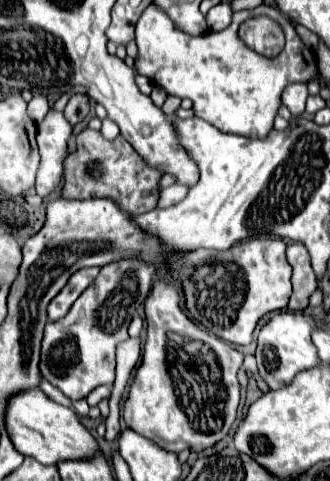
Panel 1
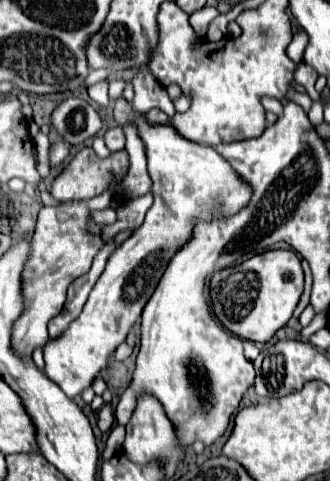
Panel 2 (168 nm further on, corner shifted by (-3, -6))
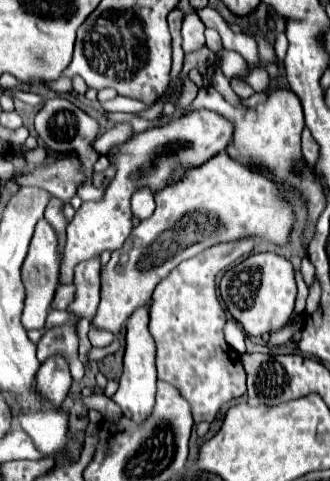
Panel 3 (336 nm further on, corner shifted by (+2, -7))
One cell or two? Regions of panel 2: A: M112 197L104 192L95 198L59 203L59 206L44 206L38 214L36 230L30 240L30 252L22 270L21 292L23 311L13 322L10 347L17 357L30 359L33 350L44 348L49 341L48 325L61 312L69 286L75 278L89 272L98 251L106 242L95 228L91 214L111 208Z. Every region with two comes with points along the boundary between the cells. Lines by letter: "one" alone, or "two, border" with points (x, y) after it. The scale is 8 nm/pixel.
A: one

